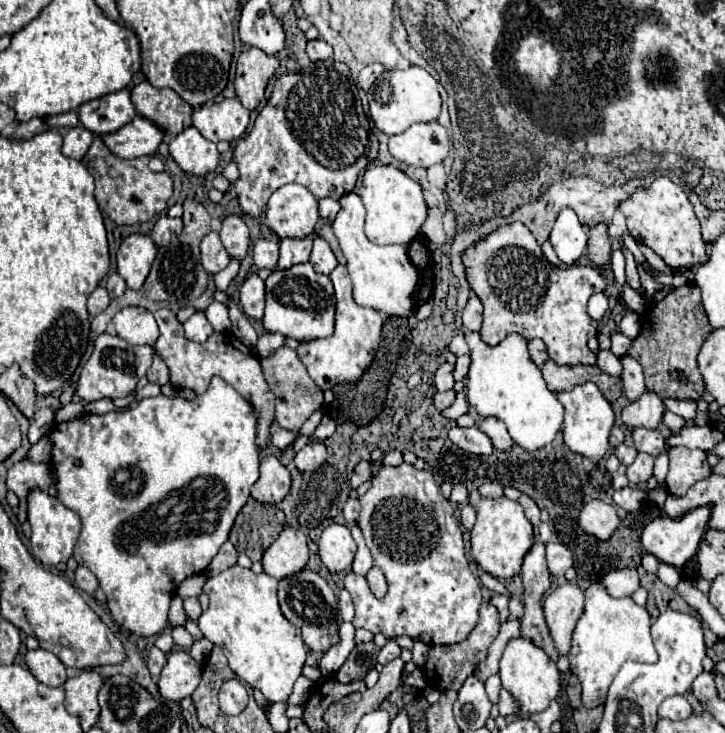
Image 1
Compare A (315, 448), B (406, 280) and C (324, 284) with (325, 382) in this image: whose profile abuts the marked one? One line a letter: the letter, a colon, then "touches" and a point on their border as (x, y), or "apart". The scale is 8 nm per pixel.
A: apart
B: touches (353, 296)
C: touches (322, 337)

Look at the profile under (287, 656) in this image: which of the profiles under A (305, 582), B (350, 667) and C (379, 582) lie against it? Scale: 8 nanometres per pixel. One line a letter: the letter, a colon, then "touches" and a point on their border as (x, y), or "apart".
A: touches (287, 618)
B: apart
C: apart

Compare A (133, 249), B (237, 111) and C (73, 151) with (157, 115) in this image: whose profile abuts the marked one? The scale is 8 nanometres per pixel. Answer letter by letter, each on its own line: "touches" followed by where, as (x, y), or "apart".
A: apart
B: touches (192, 116)
C: apart

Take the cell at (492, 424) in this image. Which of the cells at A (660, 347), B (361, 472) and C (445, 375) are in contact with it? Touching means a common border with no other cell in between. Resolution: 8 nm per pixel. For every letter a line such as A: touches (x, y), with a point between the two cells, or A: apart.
A: apart
B: apart
C: apart

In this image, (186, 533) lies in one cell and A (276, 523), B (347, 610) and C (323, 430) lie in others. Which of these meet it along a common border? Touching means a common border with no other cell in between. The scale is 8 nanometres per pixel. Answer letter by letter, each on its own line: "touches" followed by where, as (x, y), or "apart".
A: touches (236, 517)
B: apart
C: apart

